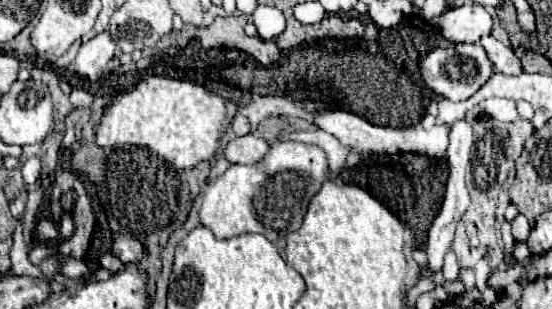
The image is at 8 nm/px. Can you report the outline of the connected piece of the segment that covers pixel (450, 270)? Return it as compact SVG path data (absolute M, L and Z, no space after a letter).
M450 250L450 252L446 254L446 258L444 258L444 268L442 268L444 278L446 278L448 282L454 282L454 280L458 278L458 270L460 270L460 266L458 266L458 262L456 262L456 256L454 256L454 252Z

